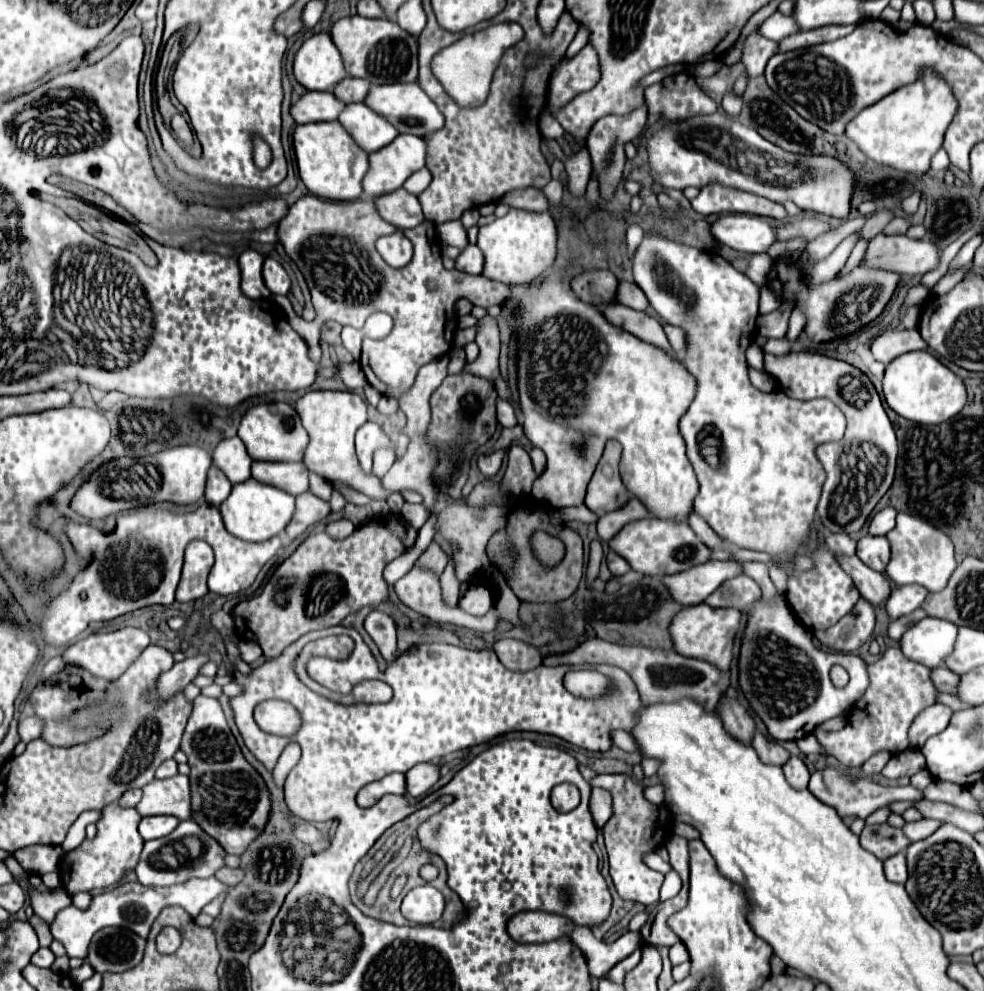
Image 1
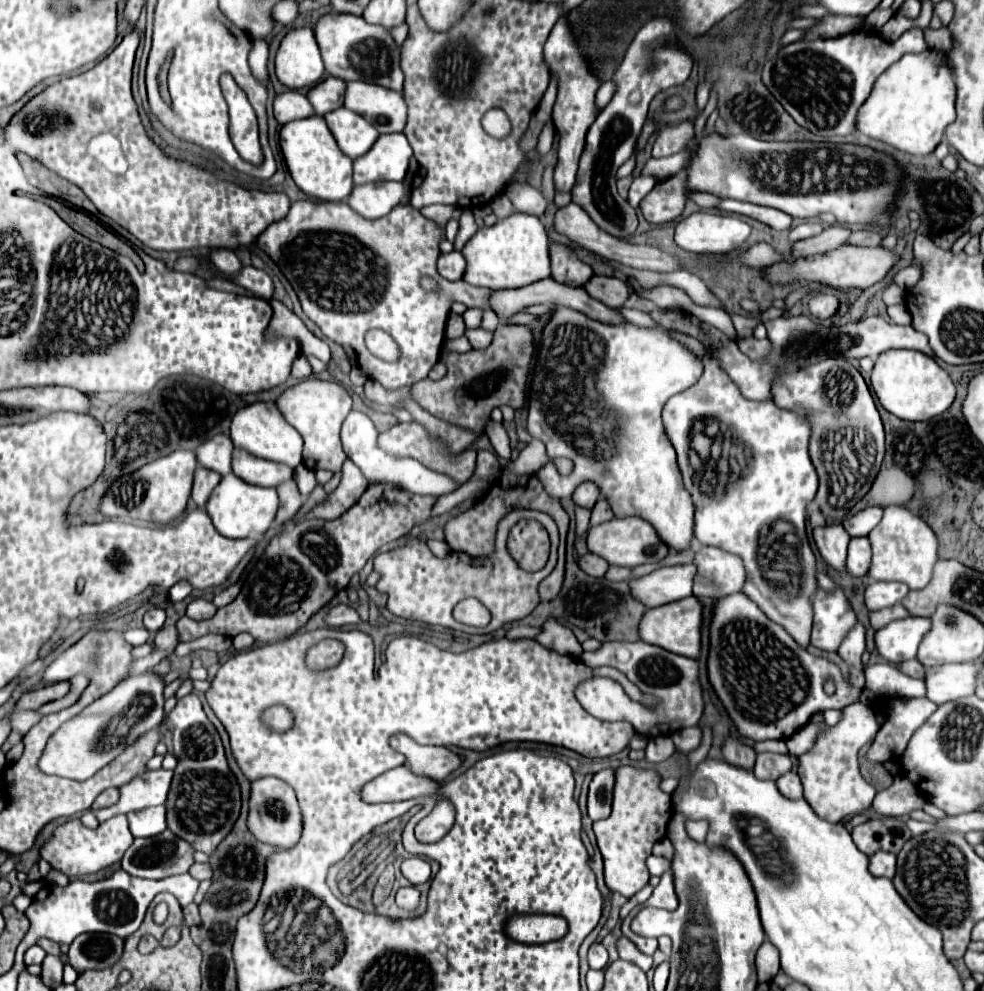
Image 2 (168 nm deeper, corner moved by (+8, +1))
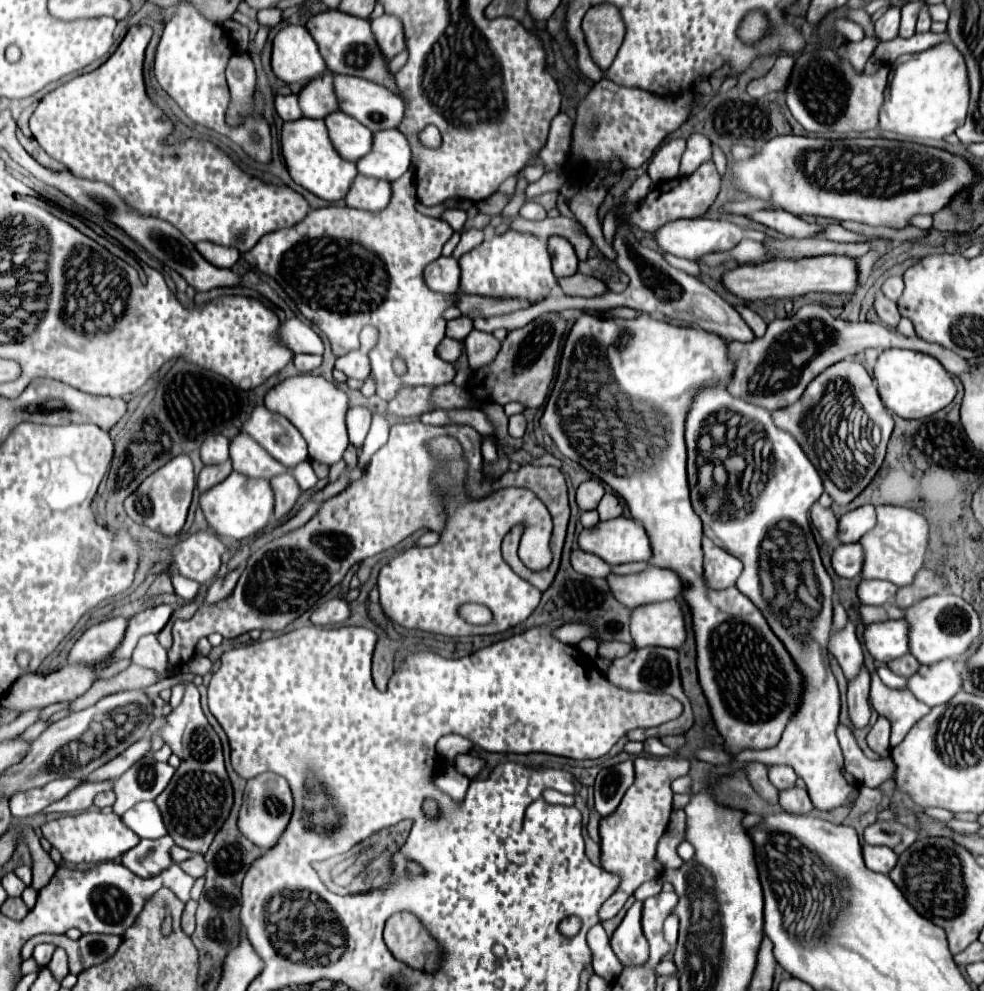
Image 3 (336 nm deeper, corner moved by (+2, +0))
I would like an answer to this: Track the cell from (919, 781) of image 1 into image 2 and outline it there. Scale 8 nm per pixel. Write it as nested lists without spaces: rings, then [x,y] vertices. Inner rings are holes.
[[[895,776],[895,782],[881,790],[873,800],[873,810],[881,816],[905,816],[911,810],[923,808],[925,796],[907,776]]]

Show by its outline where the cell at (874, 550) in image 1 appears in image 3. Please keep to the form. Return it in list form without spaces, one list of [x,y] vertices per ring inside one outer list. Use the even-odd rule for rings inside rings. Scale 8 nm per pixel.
[[[859,543],[837,545],[837,549],[831,555],[831,565],[839,577],[847,577],[847,579],[857,577],[863,567],[861,545]]]

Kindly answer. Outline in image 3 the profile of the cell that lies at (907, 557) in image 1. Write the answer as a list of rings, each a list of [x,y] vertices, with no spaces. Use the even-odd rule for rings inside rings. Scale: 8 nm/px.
[[[879,505],[879,507],[875,507],[875,511],[877,511],[877,525],[859,539],[859,543],[863,547],[861,581],[879,579],[879,581],[891,581],[897,587],[903,587],[903,585],[911,583],[915,573],[923,567],[929,525],[923,515],[919,515],[911,509],[905,509],[905,507]]]

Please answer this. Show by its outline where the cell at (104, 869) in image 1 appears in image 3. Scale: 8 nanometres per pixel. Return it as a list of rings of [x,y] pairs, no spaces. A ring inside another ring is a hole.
[[[83,811],[79,815],[65,815],[61,819],[49,821],[41,827],[43,837],[61,851],[61,857],[69,863],[101,863],[115,861],[125,851],[133,849],[139,843],[139,837],[127,829],[119,815],[101,813],[101,811]]]

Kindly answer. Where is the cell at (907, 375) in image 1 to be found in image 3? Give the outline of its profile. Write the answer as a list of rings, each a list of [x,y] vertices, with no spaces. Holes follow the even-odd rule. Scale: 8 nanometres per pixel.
[[[885,349],[875,363],[873,379],[877,383],[883,405],[903,419],[929,417],[931,413],[947,407],[957,393],[951,375],[935,357],[909,349]]]

